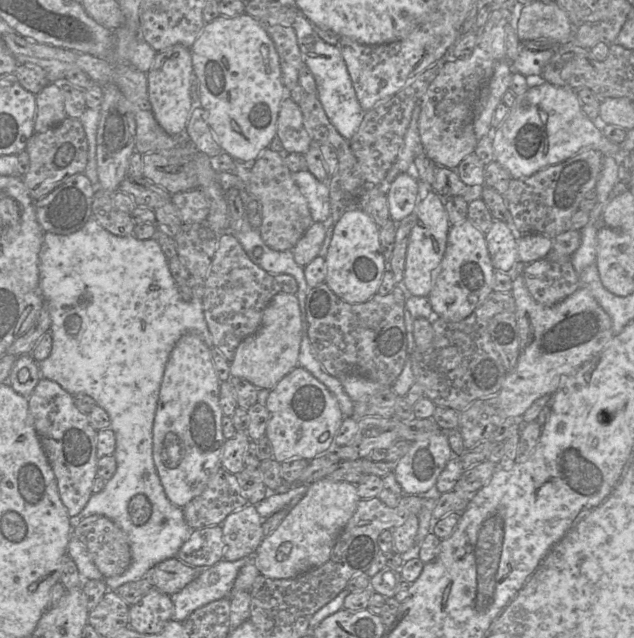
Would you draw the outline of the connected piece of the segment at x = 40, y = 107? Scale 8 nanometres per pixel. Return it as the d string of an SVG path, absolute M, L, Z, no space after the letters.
M49 83L36 95L34 132L44 132L66 117L64 98L59 83Z

